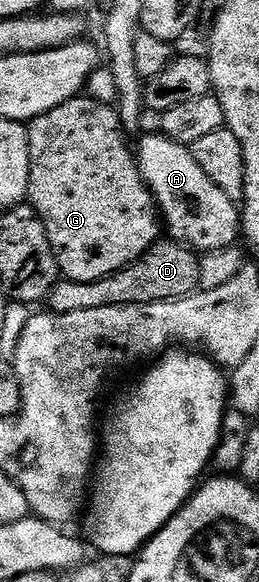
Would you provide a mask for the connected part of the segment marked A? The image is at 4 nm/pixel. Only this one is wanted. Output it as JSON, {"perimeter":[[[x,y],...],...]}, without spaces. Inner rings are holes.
{"perimeter":[[[156,134],[147,136],[137,144],[139,173],[151,191],[151,197],[159,208],[159,215],[165,225],[165,232],[174,243],[186,244],[200,254],[219,252],[241,236],[241,212],[236,201],[231,200],[201,170],[197,158],[193,158],[190,147],[168,136]]]}

